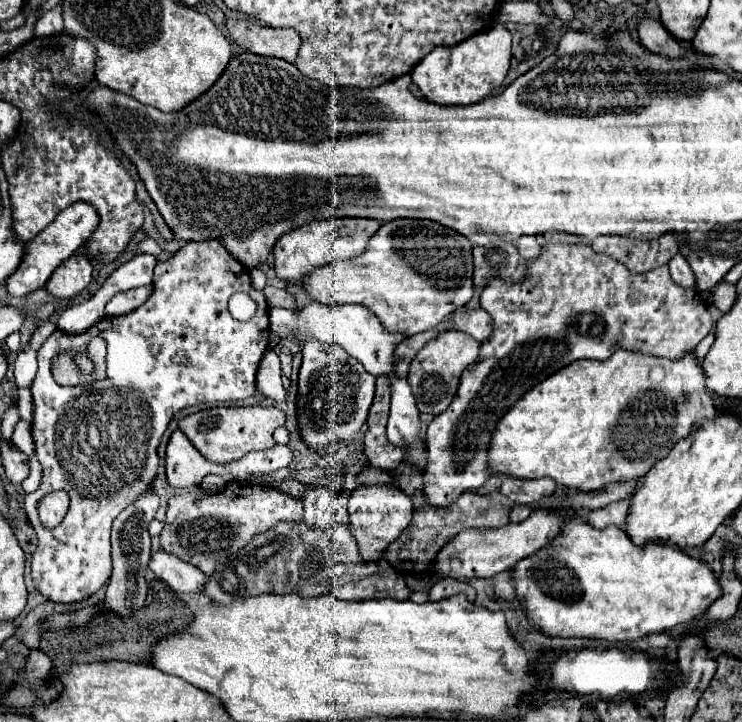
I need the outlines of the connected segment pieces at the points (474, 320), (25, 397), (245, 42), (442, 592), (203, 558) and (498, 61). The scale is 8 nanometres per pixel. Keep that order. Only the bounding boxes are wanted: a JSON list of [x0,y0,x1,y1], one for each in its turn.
[[453,308,493,342],[17,388,33,422],[227,18,301,62],[429,578,475,602],[161,482,303,576],[411,24,511,104]]

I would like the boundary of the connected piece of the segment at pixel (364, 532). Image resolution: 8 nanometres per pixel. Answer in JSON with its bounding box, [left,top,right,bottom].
[349,488,413,562]

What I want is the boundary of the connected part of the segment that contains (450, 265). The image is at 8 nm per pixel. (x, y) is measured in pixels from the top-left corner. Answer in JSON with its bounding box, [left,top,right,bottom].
[303,228,473,336]

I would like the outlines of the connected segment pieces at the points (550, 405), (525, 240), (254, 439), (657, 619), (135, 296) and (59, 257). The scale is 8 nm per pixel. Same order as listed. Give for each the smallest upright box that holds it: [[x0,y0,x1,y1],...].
[[487,350,717,492],[515,236,541,260],[179,408,285,462],[513,516,723,642],[105,286,153,316],[5,204,99,296]]

